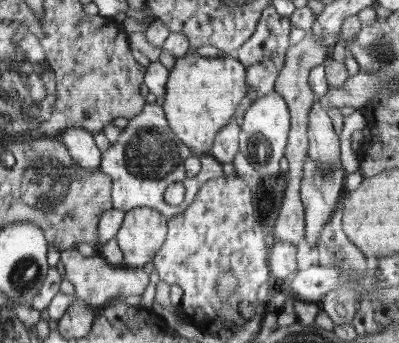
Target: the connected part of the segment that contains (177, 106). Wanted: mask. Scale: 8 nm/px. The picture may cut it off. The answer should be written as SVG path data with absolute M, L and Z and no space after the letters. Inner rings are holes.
M192 51L176 58L175 65L168 75L164 92L165 101L163 101L162 106L170 129L193 152L209 154L217 133L230 123L237 112L237 107L248 94L247 85L245 66L235 55L210 58Z

